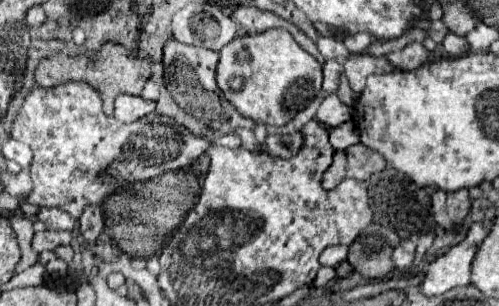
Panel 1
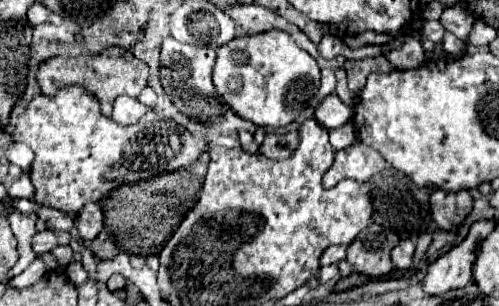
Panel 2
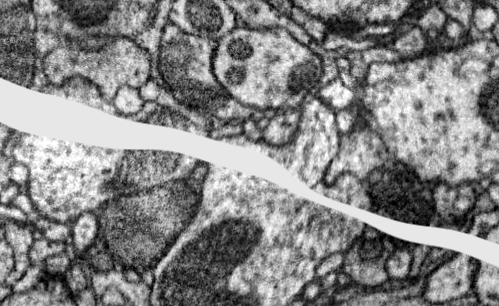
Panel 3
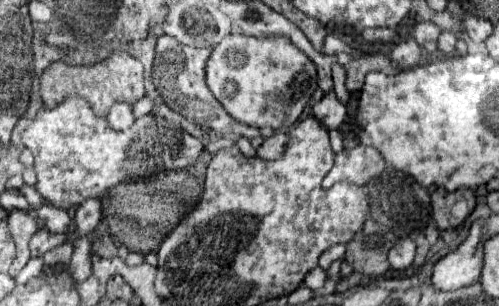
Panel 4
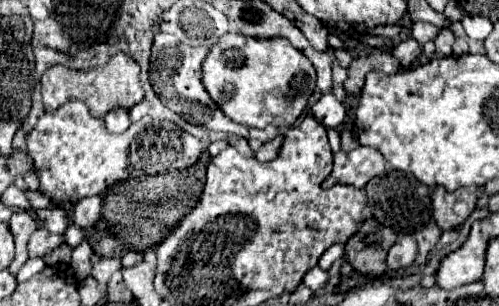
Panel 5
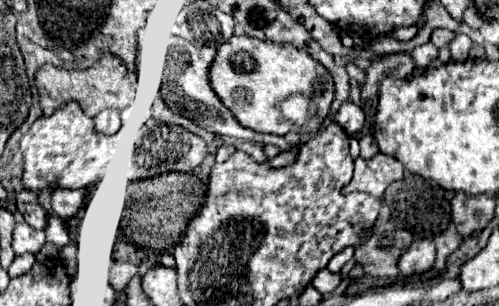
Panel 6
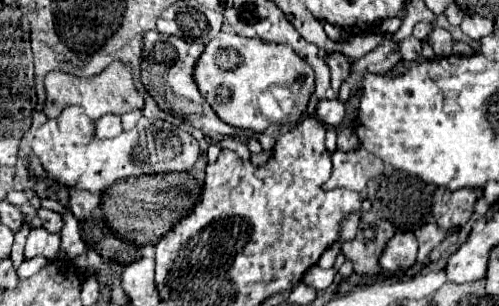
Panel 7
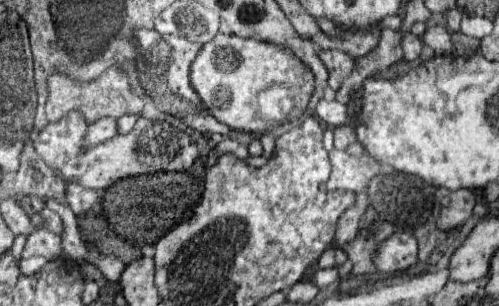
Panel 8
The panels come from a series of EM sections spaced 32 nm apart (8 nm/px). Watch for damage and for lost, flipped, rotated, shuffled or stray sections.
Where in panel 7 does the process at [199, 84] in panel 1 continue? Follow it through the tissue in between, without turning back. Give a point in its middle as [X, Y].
[167, 63]

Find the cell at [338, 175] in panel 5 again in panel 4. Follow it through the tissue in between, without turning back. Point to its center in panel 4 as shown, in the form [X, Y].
[363, 163]

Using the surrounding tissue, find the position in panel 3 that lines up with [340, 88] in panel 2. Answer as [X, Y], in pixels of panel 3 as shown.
[344, 75]

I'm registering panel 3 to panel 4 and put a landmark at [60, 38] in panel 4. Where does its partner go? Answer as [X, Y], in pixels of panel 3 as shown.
[63, 29]

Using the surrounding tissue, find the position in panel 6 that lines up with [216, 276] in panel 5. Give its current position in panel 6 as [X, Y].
[234, 281]

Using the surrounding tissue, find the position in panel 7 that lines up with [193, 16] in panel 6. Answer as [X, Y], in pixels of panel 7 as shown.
[183, 13]

